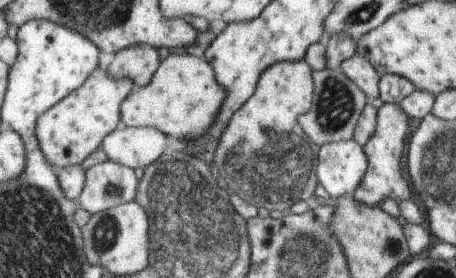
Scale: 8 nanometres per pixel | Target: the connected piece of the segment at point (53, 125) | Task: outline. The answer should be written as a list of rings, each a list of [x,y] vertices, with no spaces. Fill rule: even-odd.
[[[108,70],[94,71],[77,92],[50,109],[38,122],[38,137],[49,161],[64,169],[82,165],[104,143],[105,137],[120,127],[120,105],[134,88],[130,77],[114,78]]]

